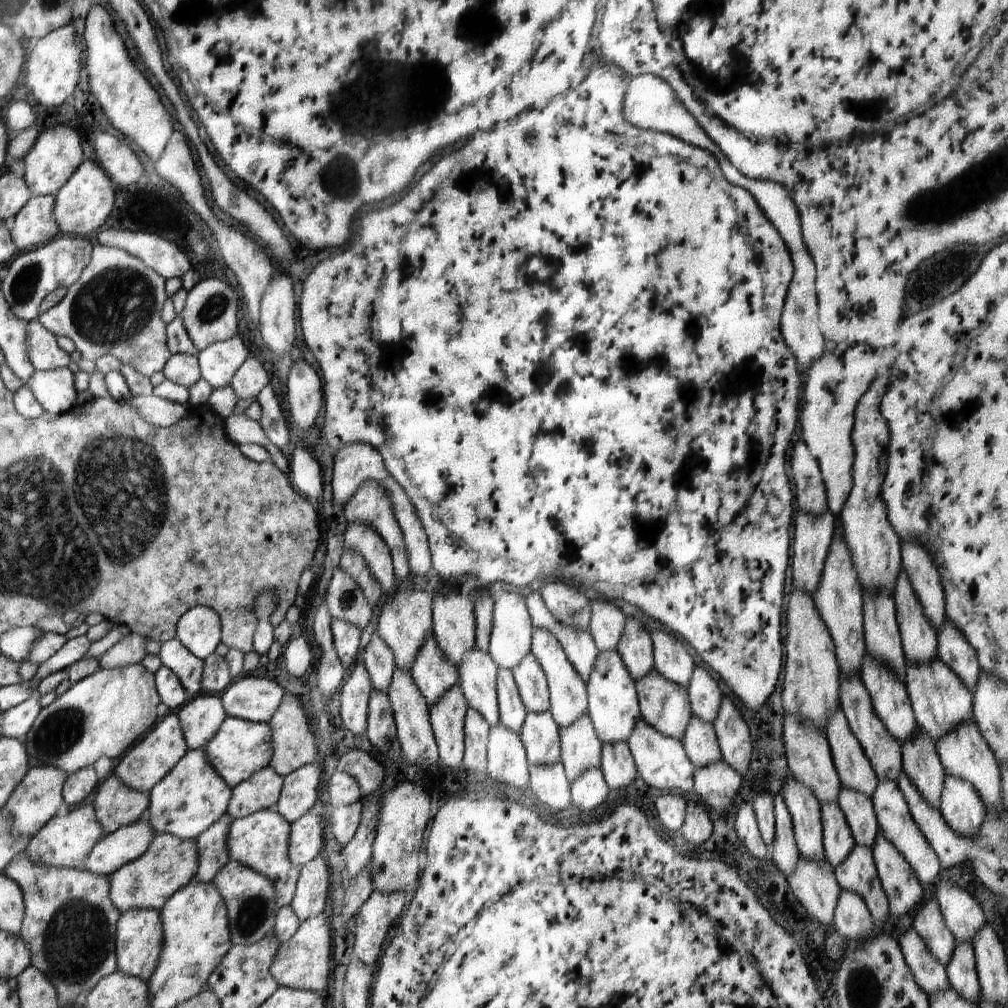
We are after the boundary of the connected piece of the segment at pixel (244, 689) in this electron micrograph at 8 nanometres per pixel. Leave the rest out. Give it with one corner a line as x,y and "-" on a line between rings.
246,675
222,692
228,716
255,723
268,723
280,708
282,696
284,688
278,682

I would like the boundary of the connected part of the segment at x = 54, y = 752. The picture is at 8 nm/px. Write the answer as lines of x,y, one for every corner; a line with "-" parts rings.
140,663
127,666
124,668
115,668
115,669
101,669
97,670
94,674
84,677
82,680
79,680
76,684
73,684
64,694
54,699
54,702
51,702
47,707
42,707
32,728
25,734
23,742
27,746
27,750
30,752
30,766
31,768
52,765
55,767
60,767
62,770
65,770
68,774
76,773
77,770
86,768
88,765
93,765
96,760
101,756
108,756
110,760
116,760
120,758
122,754
128,753
130,748
133,748
134,742
146,734
154,722
156,722
156,706
160,704
160,697
156,685
156,674
148,670
145,666
142,666

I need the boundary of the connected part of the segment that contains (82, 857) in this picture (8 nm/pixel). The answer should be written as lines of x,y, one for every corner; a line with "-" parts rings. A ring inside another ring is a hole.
84,804
84,806
71,810
65,816
52,818
31,838
24,852
37,863
82,869
91,851
105,836
104,832
105,830
95,814
94,806

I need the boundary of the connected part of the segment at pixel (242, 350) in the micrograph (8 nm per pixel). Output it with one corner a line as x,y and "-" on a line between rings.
236,334
207,346
197,359
202,378
215,389
231,384
237,370
248,360
248,348

